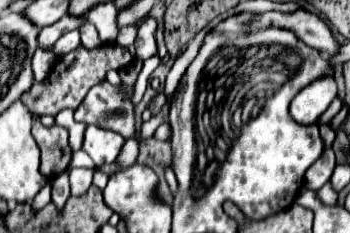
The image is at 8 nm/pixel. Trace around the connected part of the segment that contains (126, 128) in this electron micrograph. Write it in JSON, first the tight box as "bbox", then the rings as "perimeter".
{"bbox":[74,83,134,137],"perimeter":[[[100,83],[88,91],[74,113],[76,121],[118,131],[122,137],[134,137],[134,107],[130,95],[110,83]]]}

